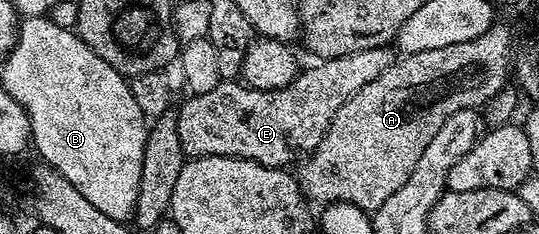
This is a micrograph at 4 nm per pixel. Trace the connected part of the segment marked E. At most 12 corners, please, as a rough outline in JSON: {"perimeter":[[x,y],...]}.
{"perimeter":[[326,58],[278,90],[223,80],[176,111],[184,153],[277,169],[393,65]]}

